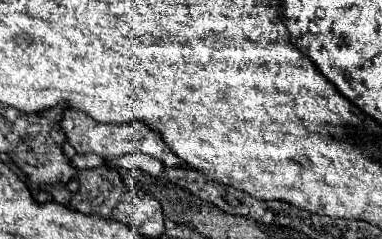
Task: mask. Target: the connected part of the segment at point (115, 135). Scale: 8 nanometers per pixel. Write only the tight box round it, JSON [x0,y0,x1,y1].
[63,112,183,166]

